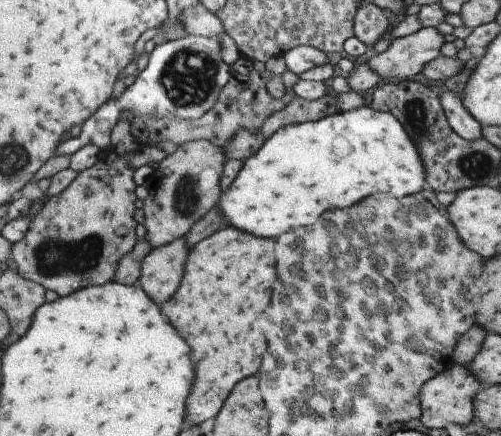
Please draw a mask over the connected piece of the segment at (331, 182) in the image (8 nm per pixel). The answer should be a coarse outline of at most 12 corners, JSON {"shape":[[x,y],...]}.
{"shape":[[369,106],[286,125],[217,208],[257,237],[425,187]]}

